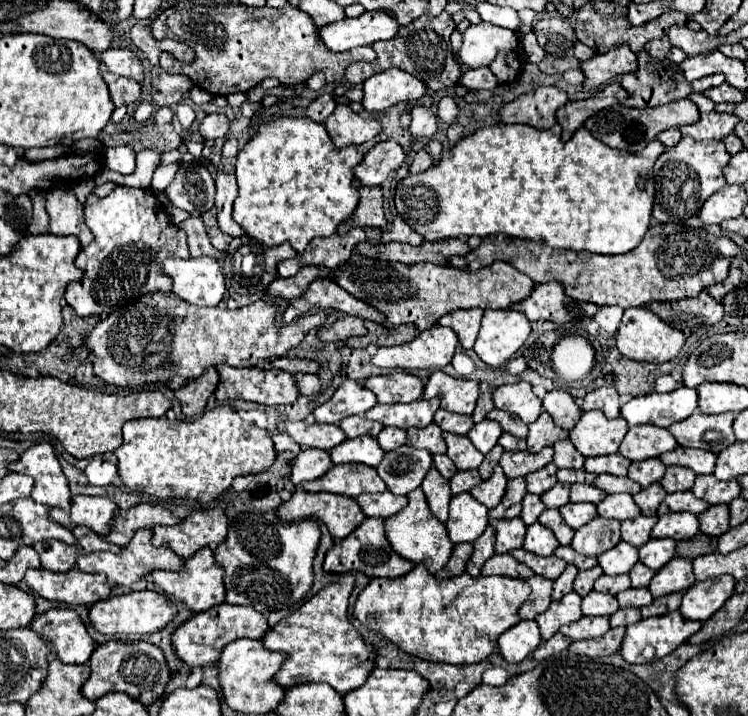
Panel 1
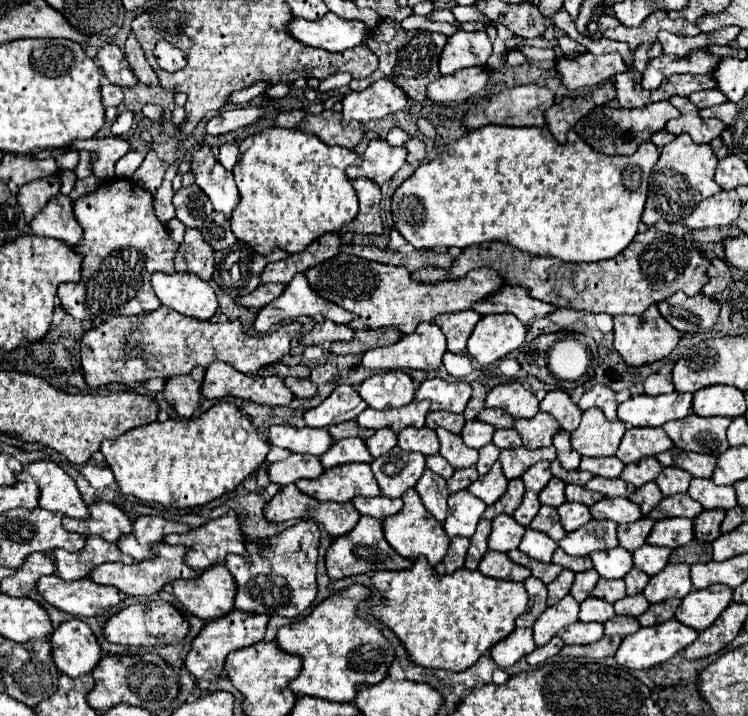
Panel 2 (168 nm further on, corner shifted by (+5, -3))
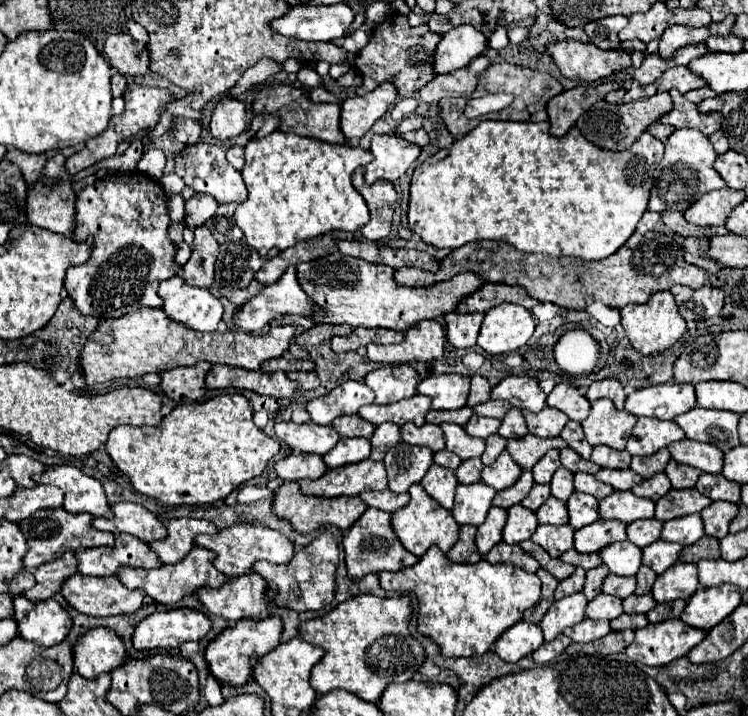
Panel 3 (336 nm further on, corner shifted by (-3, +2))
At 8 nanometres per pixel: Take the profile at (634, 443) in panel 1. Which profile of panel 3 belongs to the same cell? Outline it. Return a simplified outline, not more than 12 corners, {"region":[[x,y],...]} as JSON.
{"region":[[639,417],[627,441],[645,457],[681,439],[677,423]]}

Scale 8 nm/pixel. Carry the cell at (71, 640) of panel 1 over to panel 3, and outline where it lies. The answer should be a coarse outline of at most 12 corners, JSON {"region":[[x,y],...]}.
{"region":[[105,627],[73,645],[75,671],[85,679],[119,667],[125,647]]}

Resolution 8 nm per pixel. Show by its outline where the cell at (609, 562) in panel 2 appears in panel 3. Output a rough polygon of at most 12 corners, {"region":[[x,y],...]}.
{"region":[[631,541],[611,543],[599,551],[615,575],[635,575],[641,549]]}

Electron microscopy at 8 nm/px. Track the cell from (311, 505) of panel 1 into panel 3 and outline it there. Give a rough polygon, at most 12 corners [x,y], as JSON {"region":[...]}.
{"region":[[299,483],[275,491],[273,511],[297,531],[349,529],[361,497],[313,497]]}

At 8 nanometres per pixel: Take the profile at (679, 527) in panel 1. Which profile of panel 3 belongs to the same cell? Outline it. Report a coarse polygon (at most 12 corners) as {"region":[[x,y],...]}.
{"region":[[699,513],[667,521],[661,539],[691,545],[701,539]]}

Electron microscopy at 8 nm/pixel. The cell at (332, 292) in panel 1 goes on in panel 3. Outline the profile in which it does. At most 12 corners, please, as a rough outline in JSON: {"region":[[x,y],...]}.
{"region":[[295,267],[247,301],[233,323],[261,331],[275,317],[319,313]]}

